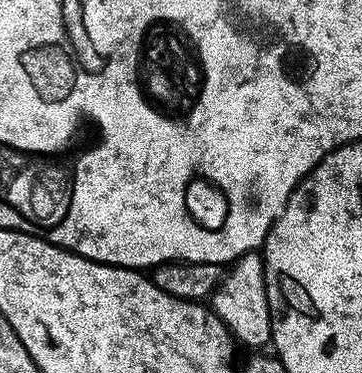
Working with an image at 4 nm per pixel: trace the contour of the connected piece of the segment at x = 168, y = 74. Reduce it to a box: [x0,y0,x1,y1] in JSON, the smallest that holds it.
[133,19,209,123]

